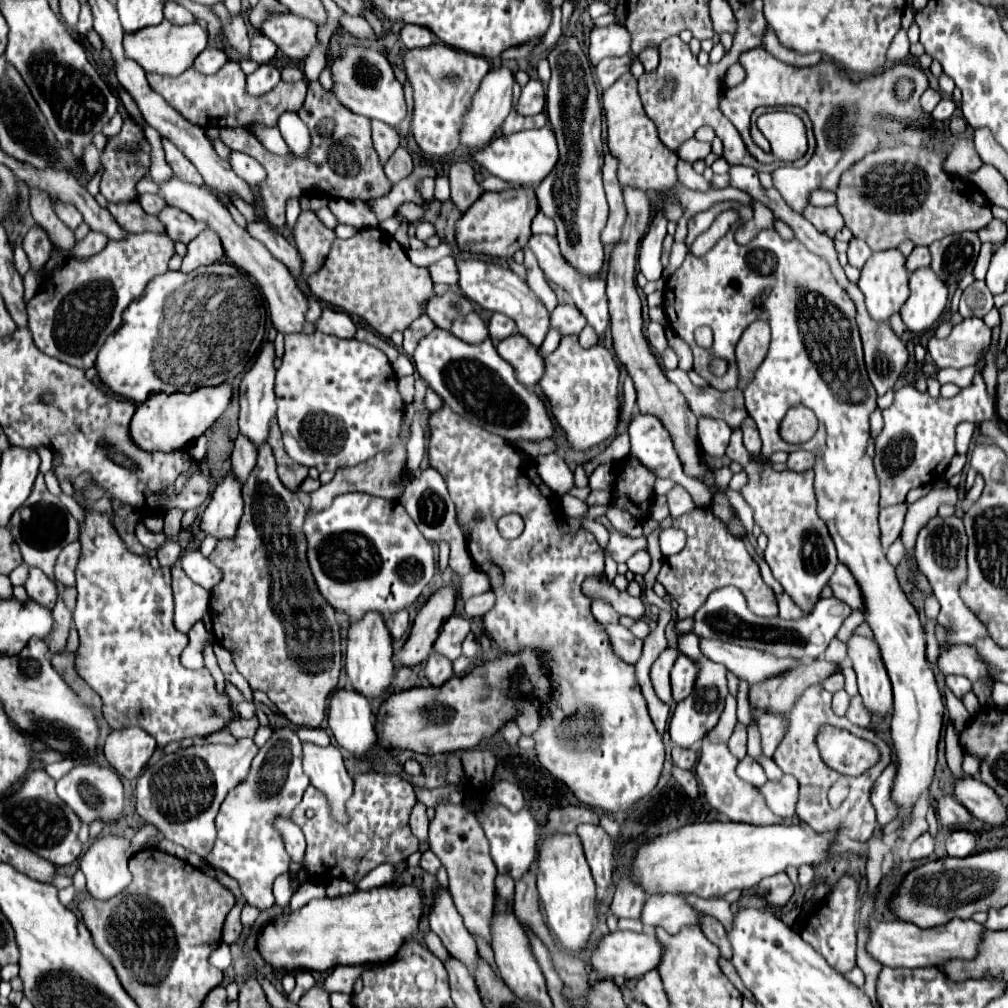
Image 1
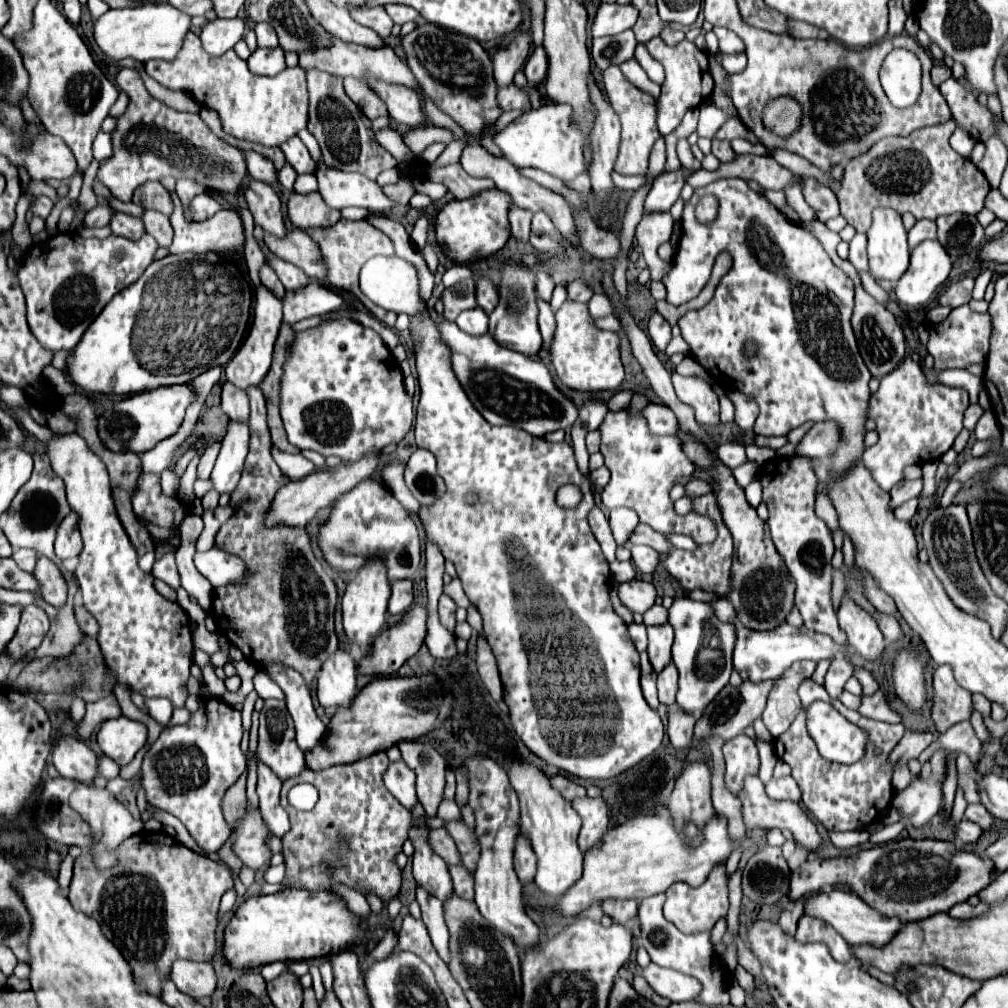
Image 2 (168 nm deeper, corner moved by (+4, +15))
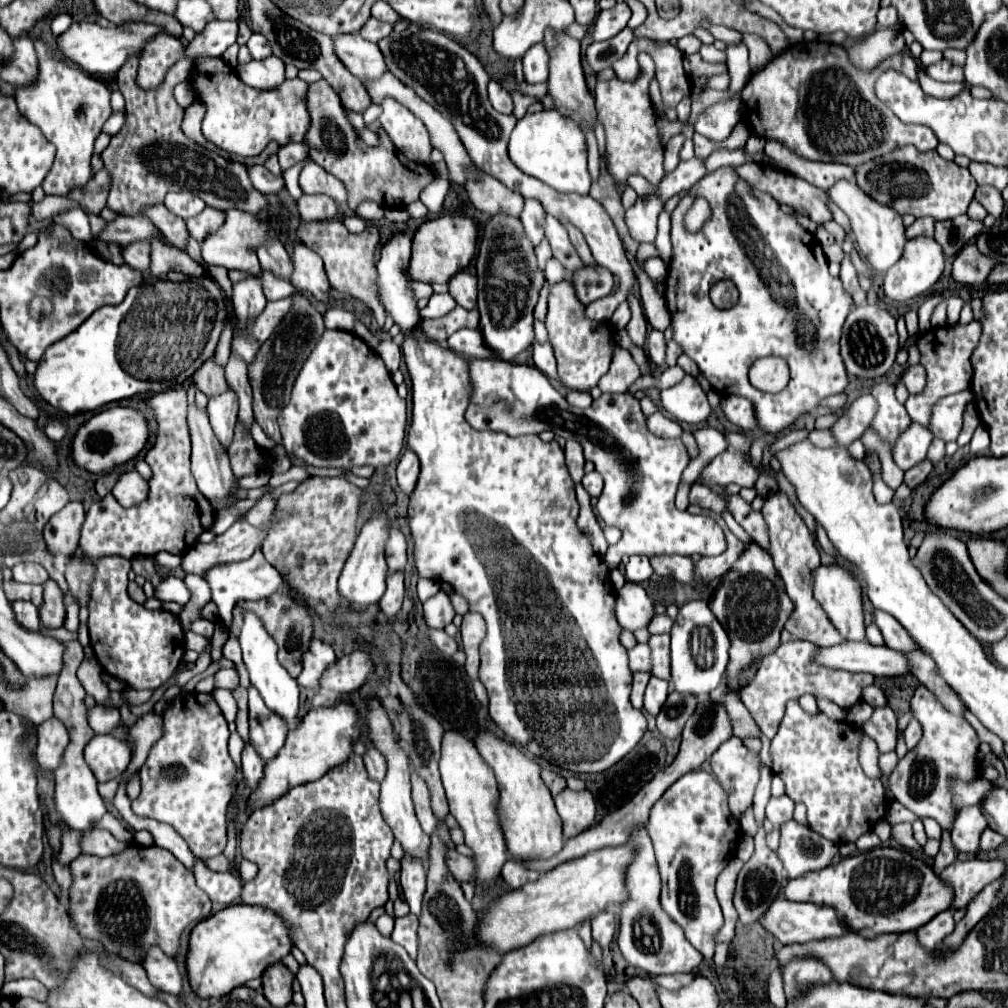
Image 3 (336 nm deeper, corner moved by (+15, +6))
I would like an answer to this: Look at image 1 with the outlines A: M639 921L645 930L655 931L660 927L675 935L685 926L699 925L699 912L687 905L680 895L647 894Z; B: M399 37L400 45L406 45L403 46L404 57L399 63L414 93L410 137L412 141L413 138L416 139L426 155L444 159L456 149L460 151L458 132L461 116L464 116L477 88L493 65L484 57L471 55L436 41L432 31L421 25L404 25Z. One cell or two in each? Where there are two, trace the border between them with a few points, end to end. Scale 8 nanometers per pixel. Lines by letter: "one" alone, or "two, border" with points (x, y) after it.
A: one
B: two, border (436, 41), (429, 46), (404, 49)

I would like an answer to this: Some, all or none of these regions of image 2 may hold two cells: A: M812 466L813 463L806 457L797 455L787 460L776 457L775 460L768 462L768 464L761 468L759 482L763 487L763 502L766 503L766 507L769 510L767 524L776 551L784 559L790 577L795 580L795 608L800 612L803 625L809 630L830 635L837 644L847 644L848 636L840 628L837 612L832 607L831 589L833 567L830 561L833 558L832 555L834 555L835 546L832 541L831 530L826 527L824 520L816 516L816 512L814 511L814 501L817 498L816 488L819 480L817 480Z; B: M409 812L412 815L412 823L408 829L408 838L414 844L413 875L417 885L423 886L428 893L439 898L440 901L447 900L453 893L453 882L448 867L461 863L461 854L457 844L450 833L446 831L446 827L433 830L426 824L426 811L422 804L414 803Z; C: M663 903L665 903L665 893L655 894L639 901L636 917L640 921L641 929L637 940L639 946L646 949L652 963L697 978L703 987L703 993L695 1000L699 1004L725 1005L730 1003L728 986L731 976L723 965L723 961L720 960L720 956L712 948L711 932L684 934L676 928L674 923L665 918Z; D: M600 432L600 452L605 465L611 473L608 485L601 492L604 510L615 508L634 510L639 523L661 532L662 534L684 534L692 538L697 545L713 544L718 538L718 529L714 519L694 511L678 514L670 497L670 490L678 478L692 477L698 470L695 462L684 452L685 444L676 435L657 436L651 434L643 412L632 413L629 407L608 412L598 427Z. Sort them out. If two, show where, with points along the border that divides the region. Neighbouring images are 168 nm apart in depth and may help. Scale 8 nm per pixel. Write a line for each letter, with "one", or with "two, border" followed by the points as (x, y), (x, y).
A: one
B: two, border (432, 829), (429, 833), (428, 842), (449, 864)
C: one
D: one

